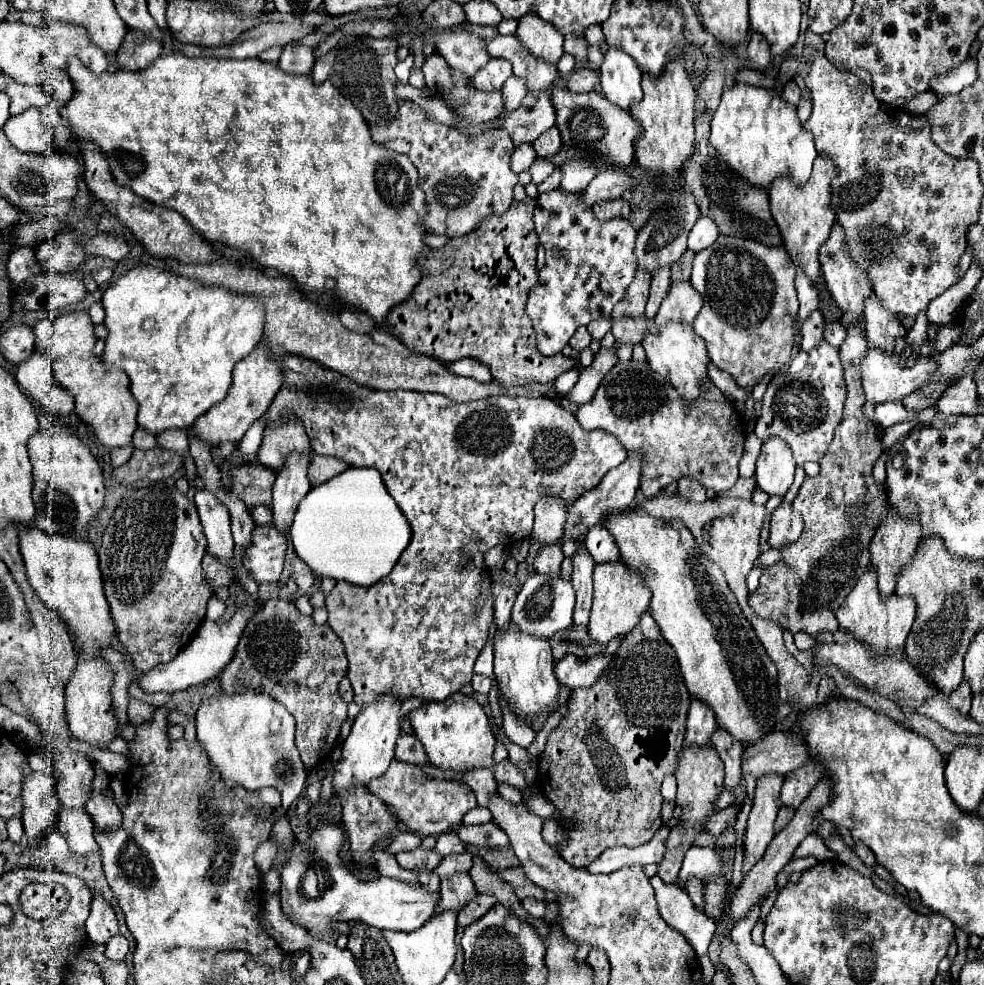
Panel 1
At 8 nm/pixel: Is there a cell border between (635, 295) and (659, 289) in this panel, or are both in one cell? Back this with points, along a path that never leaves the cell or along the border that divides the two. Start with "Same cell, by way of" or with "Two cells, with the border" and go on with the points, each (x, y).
Two cells, with the border (645, 317), (645, 307), (649, 298), (649, 289), (651, 286), (651, 275)

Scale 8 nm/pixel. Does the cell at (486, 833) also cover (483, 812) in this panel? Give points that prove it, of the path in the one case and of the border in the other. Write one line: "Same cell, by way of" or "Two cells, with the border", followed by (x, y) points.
Two cells, with the border (463, 824), (469, 826), (479, 826), (480, 824), (487, 824), (491, 821)

